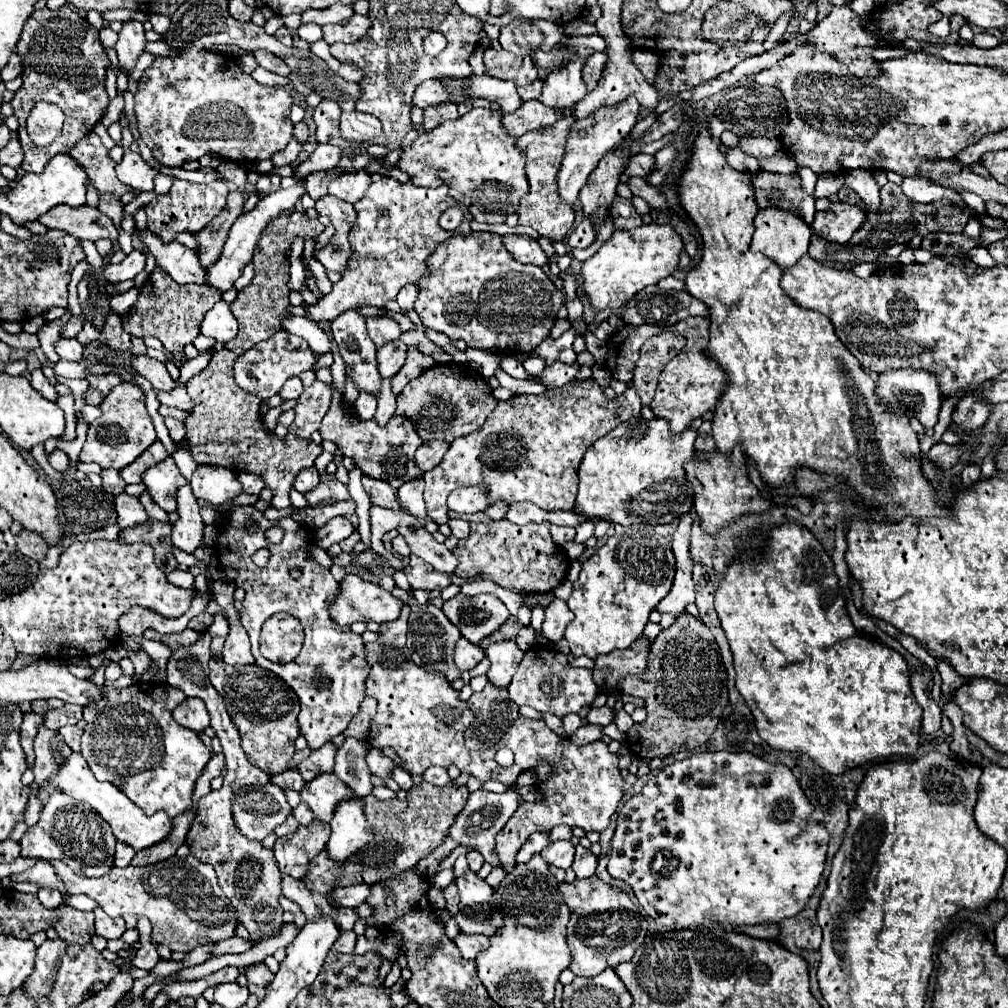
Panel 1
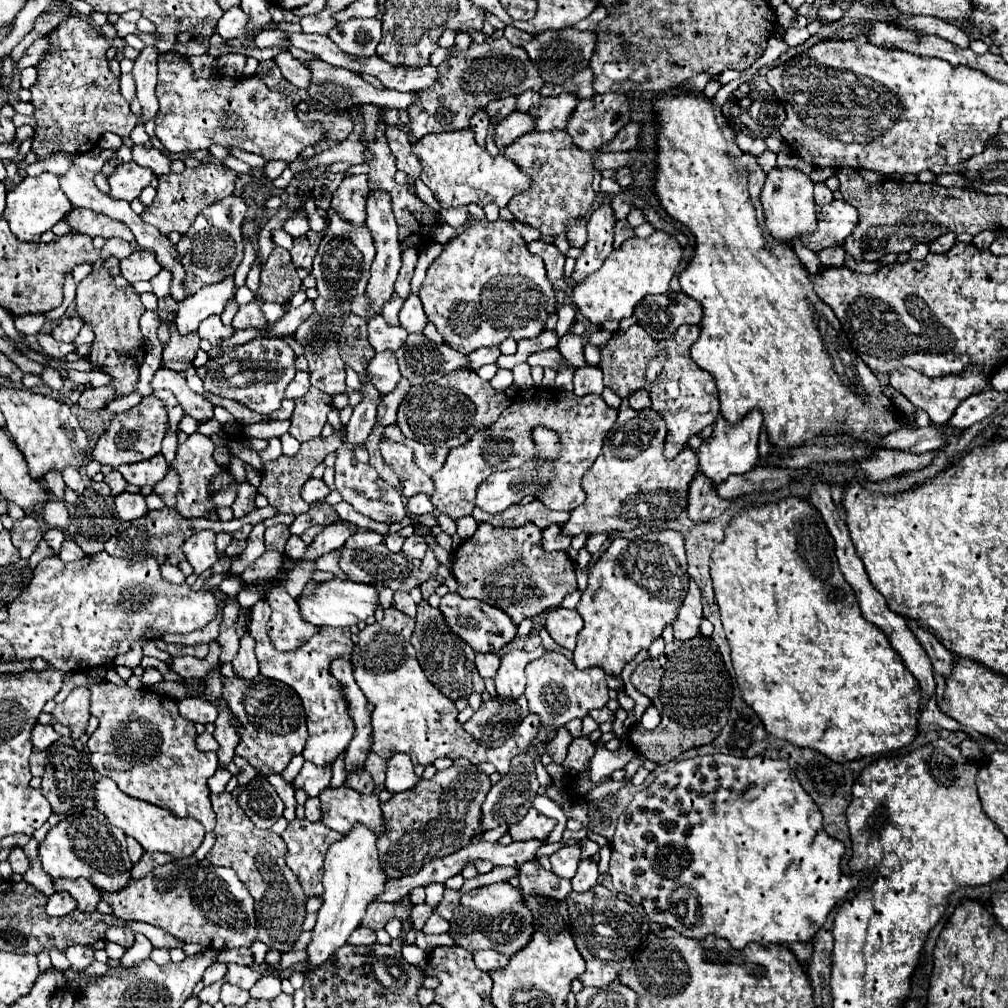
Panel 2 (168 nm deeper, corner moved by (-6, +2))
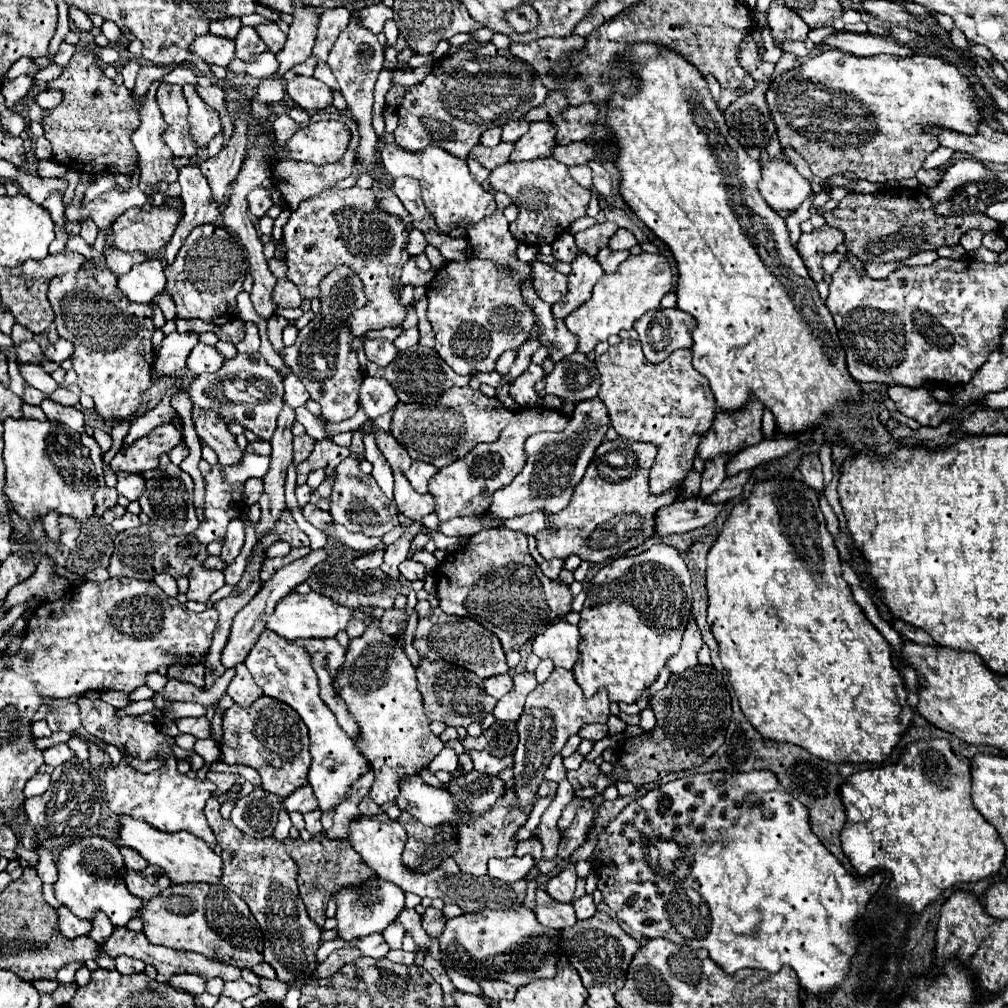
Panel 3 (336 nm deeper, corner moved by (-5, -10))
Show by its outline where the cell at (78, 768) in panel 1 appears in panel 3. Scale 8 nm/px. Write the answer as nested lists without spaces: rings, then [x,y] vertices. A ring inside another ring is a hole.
[[[128,814],[118,816],[120,832],[114,840],[118,846],[128,846],[136,850],[148,864],[160,866],[166,870],[172,884],[186,884],[186,882],[218,882],[222,874],[222,860],[220,856],[208,848],[204,840],[198,836],[182,830],[182,832],[162,832],[154,826],[150,826],[146,820],[138,820]]]

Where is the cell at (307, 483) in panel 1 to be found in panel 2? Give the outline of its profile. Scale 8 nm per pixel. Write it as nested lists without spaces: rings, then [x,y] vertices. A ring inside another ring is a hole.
[[[309,478],[301,490],[301,496],[307,504],[315,504],[315,502],[323,502],[329,494],[329,488],[323,480],[315,480],[315,478]]]

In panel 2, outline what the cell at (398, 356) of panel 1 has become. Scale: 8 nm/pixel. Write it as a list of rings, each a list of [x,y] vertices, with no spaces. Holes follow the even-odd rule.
[[[379,352],[367,366],[367,374],[371,378],[371,384],[381,392],[389,394],[395,390],[397,382],[401,380],[399,366],[393,352]]]

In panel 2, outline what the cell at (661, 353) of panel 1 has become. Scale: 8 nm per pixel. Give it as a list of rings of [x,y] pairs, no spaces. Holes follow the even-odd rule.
[[[661,352],[655,360],[651,360],[651,364],[649,364],[649,368],[647,368],[647,380],[649,380],[649,382],[659,376],[661,366],[663,366],[663,360],[665,360],[665,352]]]

